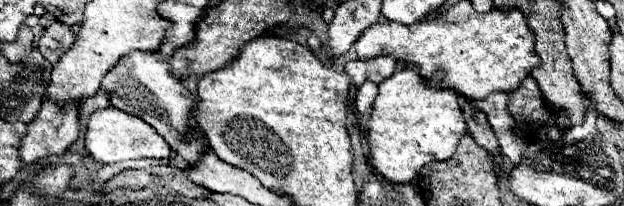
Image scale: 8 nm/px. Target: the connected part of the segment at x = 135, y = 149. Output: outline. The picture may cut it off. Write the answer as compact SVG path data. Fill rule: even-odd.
M105 108L91 114L87 124L85 148L101 164L121 162L121 160L139 160L139 158L169 158L171 146L149 126L145 120L121 112L117 108Z

